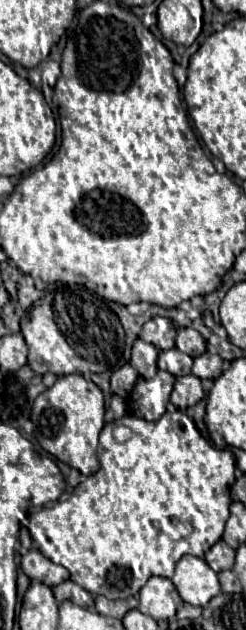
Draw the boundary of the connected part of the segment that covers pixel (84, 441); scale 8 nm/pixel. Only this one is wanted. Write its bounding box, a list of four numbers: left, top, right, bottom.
[32,375,105,475]

